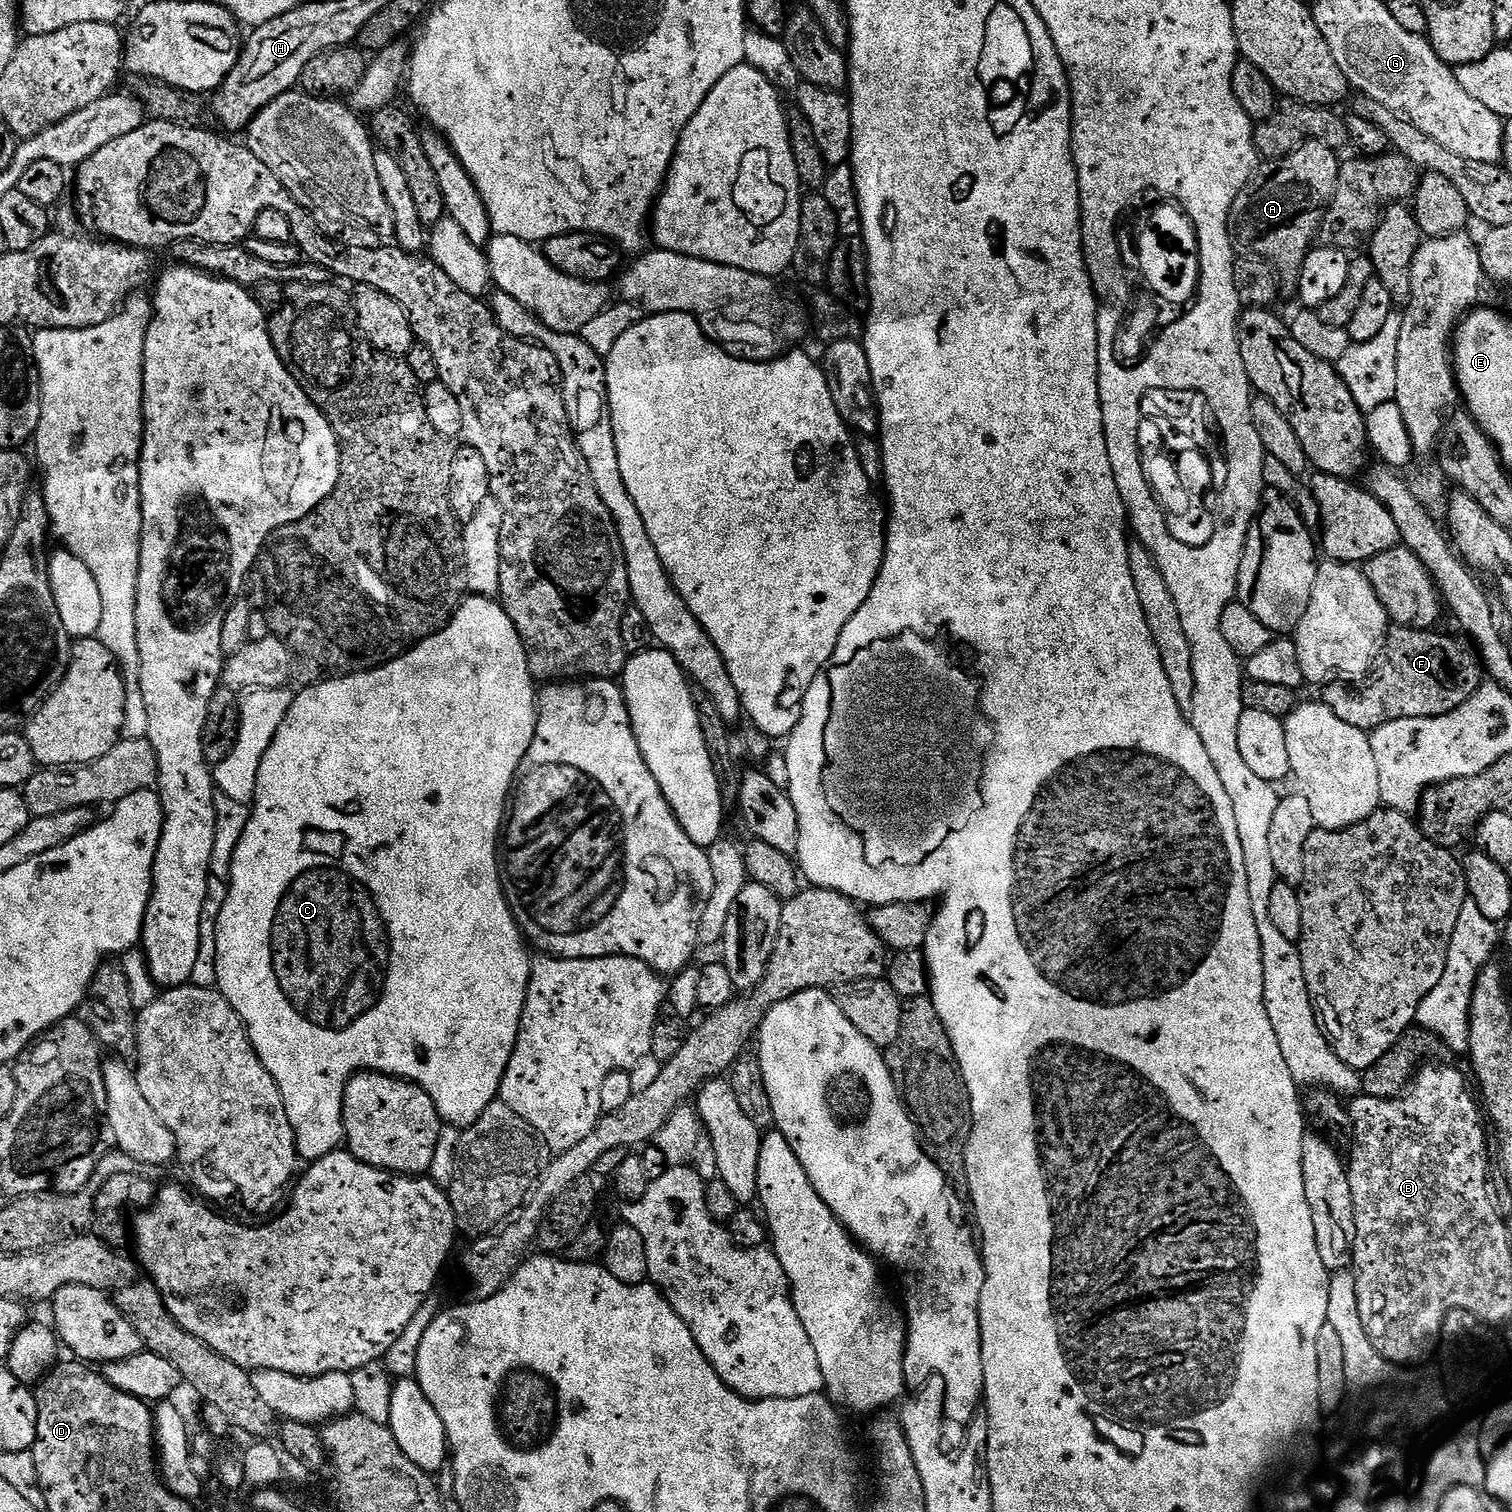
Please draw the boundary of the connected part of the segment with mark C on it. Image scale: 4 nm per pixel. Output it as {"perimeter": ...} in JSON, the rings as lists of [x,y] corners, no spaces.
{"perimeter":[[[469,595],[456,609],[454,619],[449,622],[443,632],[426,638],[423,644],[416,645],[414,650],[404,652],[400,655],[400,659],[392,661],[390,666],[374,668],[367,674],[347,676],[347,678],[338,678],[337,680],[323,680],[321,684],[301,687],[299,689],[301,692],[297,691],[293,695],[292,705],[286,716],[282,718],[278,732],[274,734],[270,750],[266,750],[266,754],[258,766],[256,795],[252,797],[248,820],[245,822],[240,841],[237,842],[236,849],[230,857],[232,865],[228,868],[228,874],[226,873],[228,893],[225,896],[221,912],[216,918],[215,987],[224,997],[225,1003],[236,1012],[240,1021],[243,1022],[248,1031],[248,1041],[252,1044],[256,1057],[262,1062],[264,1069],[272,1075],[278,1086],[280,1097],[284,1103],[282,1116],[290,1129],[290,1135],[296,1145],[297,1157],[301,1161],[320,1160],[326,1154],[335,1152],[341,1147],[344,1088],[348,1085],[348,1079],[355,1076],[357,1072],[381,1072],[383,1076],[397,1076],[400,1080],[415,1084],[417,1088],[421,1088],[431,1098],[441,1121],[457,1130],[470,1127],[497,1099],[500,1079],[504,1076],[504,1069],[508,1067],[512,1050],[516,1045],[516,1030],[521,1010],[524,1008],[524,995],[528,993],[528,978],[533,962],[533,957],[528,956],[529,949],[526,947],[526,941],[520,927],[516,925],[516,920],[508,908],[508,900],[500,888],[500,869],[498,867],[498,837],[501,835],[502,825],[506,820],[506,805],[509,803],[510,793],[514,788],[516,771],[520,768],[520,762],[534,738],[534,730],[536,729],[538,692],[535,687],[532,689],[532,684],[534,685],[534,677],[528,670],[524,646],[521,644],[508,615],[495,599]]]}

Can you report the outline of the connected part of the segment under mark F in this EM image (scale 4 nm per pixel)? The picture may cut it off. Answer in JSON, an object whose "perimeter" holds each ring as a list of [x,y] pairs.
{"perimeter":[[[1389,627],[1375,657],[1372,677],[1357,688],[1351,688],[1353,685],[1348,682],[1323,685],[1322,702],[1342,718],[1342,722],[1366,733],[1398,718],[1434,718],[1450,714],[1482,686],[1482,665],[1471,651],[1464,652],[1458,641],[1438,633],[1436,630]]]}

